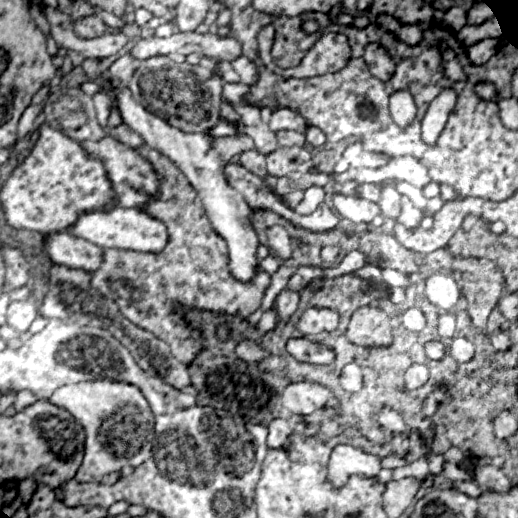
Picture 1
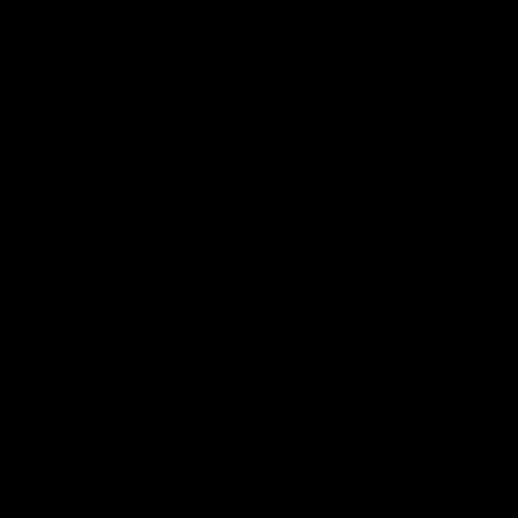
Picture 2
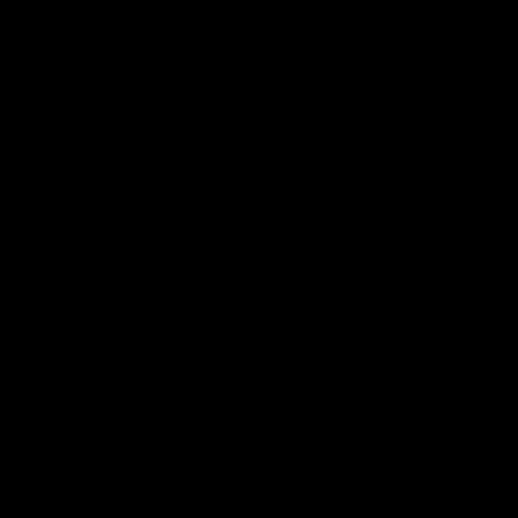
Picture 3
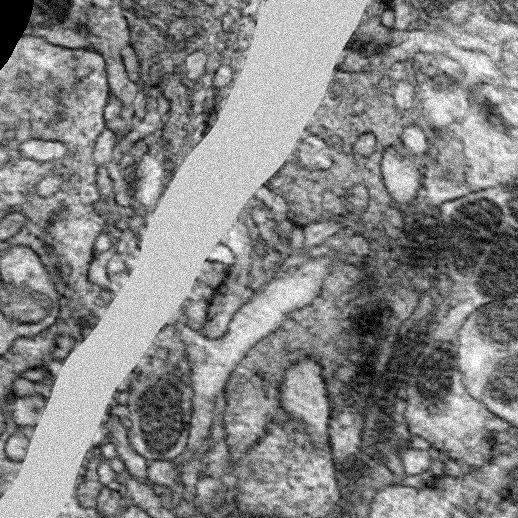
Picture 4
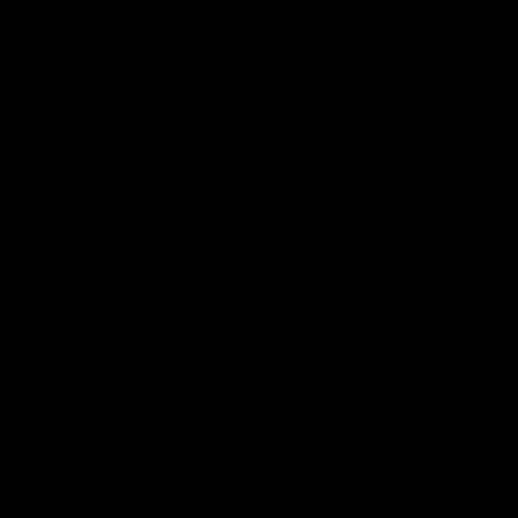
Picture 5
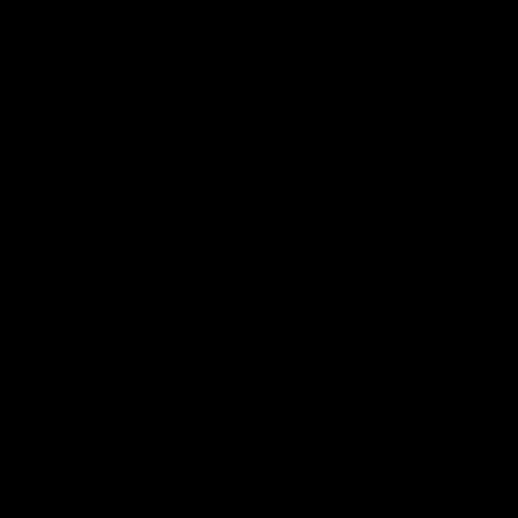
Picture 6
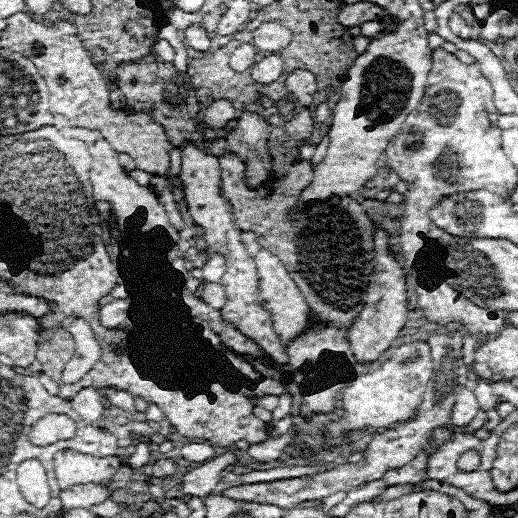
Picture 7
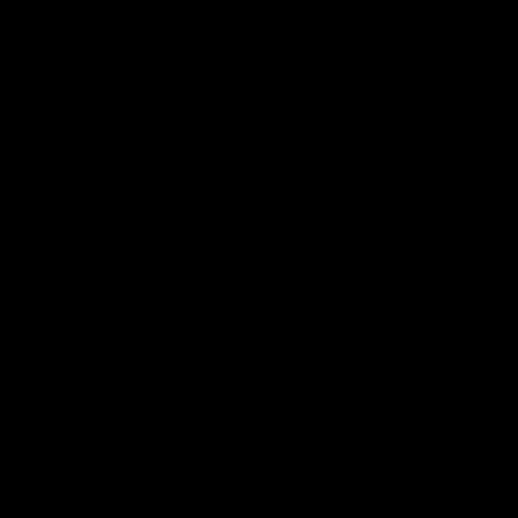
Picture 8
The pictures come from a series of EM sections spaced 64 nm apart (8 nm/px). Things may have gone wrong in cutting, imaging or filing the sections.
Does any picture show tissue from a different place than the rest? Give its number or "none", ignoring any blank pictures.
none

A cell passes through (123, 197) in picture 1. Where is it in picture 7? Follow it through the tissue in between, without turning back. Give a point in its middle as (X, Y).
(200, 172)

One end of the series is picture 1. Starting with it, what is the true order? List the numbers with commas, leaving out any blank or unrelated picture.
1, 4, 7

